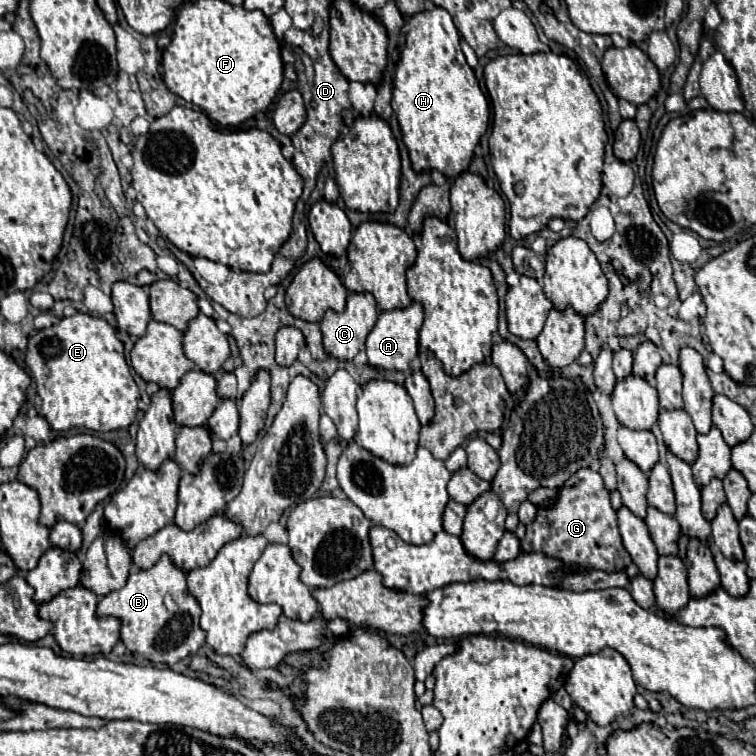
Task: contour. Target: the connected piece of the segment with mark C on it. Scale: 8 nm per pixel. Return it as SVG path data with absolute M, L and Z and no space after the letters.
M351 292L341 314L327 310L323 316L321 332L325 350L339 360L351 360L361 348L365 348L365 338L375 326L375 320L375 298L369 292Z

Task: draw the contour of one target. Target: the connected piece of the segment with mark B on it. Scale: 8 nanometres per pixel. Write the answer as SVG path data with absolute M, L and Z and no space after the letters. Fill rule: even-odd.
M167 554L161 556L161 560L153 568L147 568L147 570L135 568L129 574L127 584L123 588L113 590L107 596L103 596L97 608L97 616L121 618L123 620L121 642L125 642L125 646L131 652L155 664L157 662L175 664L187 656L193 656L205 644L205 636L207 636L207 632L199 628L201 608L195 596L189 594L185 572L177 568ZM167 596L175 600L177 612L171 612L165 606Z

